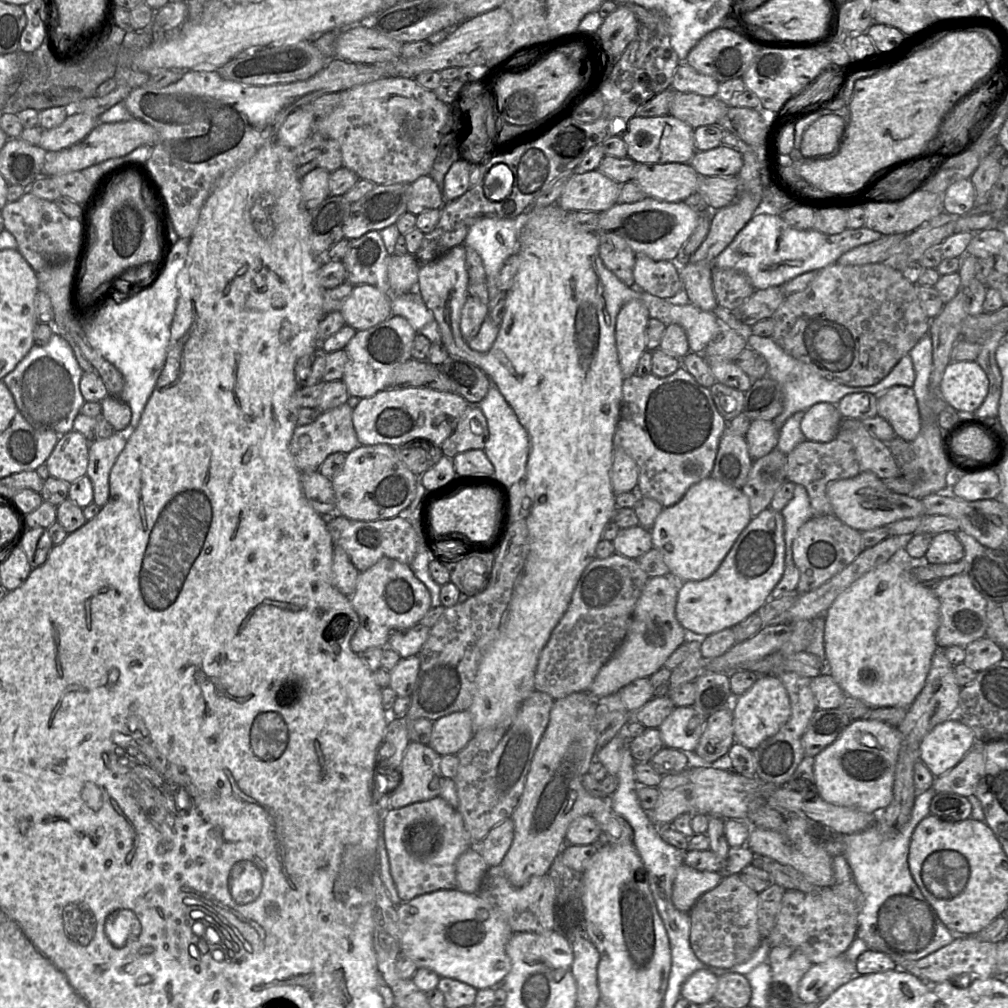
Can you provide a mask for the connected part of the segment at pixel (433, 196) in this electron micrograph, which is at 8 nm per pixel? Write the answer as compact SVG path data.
M421 176L410 183L407 189L407 212L417 216L429 209L441 209L444 205L442 191L429 176Z

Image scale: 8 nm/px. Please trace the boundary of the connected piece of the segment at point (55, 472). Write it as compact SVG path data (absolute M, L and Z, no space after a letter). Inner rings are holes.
M77 431L59 436L46 465L52 477L71 484L86 475L89 442Z

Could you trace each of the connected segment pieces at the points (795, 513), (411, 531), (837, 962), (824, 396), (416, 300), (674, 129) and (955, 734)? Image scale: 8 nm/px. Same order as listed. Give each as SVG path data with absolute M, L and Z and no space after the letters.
M795 485L793 496L780 511L784 520L785 559L784 564L792 565L792 543L799 528L812 517L812 508L805 488Z
M342 515L327 523L334 545L343 548L359 572L372 567L382 557L388 557L410 565L418 551L418 534L405 515L389 519L361 521Z
M840 954L820 964L813 964L798 984L798 996L803 1003L820 1004L839 987L852 980L857 973L855 960Z
M752 334L748 338L748 348L765 358L767 375L781 386L784 397L784 409L781 414L772 420L778 429L796 412L804 412L812 405L821 402L837 404L845 395L862 391L860 386L850 387L823 378L807 364L786 353L776 344L772 337L760 337Z
M417 290L400 294L391 294L392 315L402 316L419 333L424 325L435 320Z
M670 113L654 117L634 116L625 124L621 136L627 146L627 156L637 164L689 163L696 152L693 129Z
M958 718L938 724L922 740L920 760L936 778L954 768L977 743L970 727Z

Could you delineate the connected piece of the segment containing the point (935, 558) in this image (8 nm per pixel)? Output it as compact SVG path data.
M941 532L933 535L930 546L921 563L927 565L958 562L964 557L964 548L956 534Z

